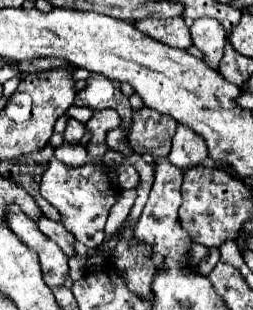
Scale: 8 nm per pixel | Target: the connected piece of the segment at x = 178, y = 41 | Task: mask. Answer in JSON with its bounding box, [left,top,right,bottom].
[137,16,193,50]

